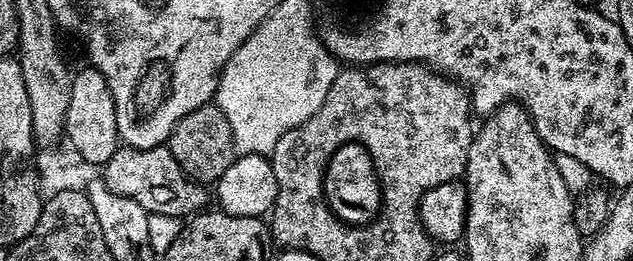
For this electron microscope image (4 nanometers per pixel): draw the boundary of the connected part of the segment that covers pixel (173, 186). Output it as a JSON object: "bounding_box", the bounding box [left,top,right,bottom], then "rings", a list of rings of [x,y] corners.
{"bounding_box":[102,146,210,219],"rings":[[[164,146],[153,149],[134,149],[131,147],[117,148],[114,156],[102,167],[102,180],[114,195],[126,195],[126,199],[134,199],[145,211],[174,215],[181,219],[195,215],[205,208],[210,201],[203,184],[193,181],[178,167],[174,155]]]}

